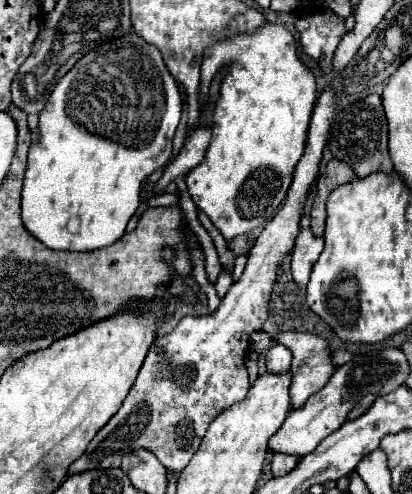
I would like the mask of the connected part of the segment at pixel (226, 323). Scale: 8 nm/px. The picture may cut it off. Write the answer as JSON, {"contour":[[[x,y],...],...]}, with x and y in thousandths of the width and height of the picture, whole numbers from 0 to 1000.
{"contour":[[[791,180],[767,209],[752,245],[743,306],[718,338],[694,415],[641,460],[636,476],[626,480],[617,504],[602,516],[602,532],[583,569],[573,569],[558,581],[519,638],[451,638],[437,646],[417,674],[374,686],[296,824],[233,877],[204,921],[175,937],[165,962],[218,949],[286,945],[286,921],[325,909],[369,913],[383,925],[383,933],[398,945],[408,945],[408,953],[432,962],[485,905],[485,893],[524,836],[592,808],[607,783],[602,755],[592,743],[592,719],[607,702],[607,678],[617,670],[631,670],[650,642],[650,605],[670,549],[689,516],[714,500],[718,472],[728,468],[733,407],[748,391],[752,370],[772,354],[772,334],[782,322],[782,302],[791,289],[811,221],[811,188]]]}

